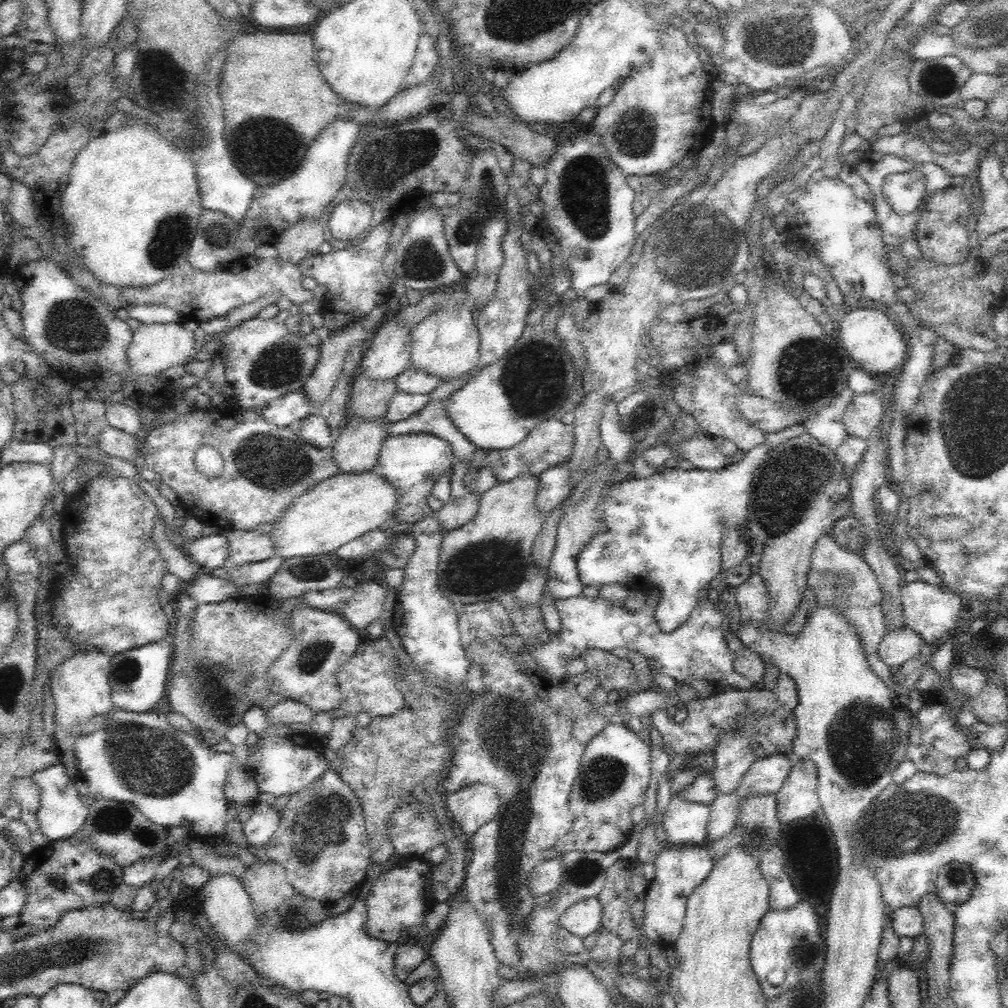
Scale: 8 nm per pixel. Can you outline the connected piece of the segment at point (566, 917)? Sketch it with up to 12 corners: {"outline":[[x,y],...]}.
{"outline":[[597,897],[579,900],[559,924],[582,939],[600,932]]}

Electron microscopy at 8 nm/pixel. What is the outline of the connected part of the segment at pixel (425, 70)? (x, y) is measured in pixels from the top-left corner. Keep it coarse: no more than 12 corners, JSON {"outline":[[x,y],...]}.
{"outline":[[420,36],[407,87],[422,84],[440,60],[439,43]]}

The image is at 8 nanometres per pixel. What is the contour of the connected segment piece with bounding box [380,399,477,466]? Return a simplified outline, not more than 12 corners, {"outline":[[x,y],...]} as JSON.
{"outline":[[431,400],[408,418],[390,422],[389,436],[430,433],[451,445],[455,464],[477,450]]}

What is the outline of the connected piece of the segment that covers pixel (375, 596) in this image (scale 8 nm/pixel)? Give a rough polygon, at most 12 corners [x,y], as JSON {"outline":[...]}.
{"outline":[[381,582],[355,588],[340,614],[354,628],[380,620],[387,596]]}

